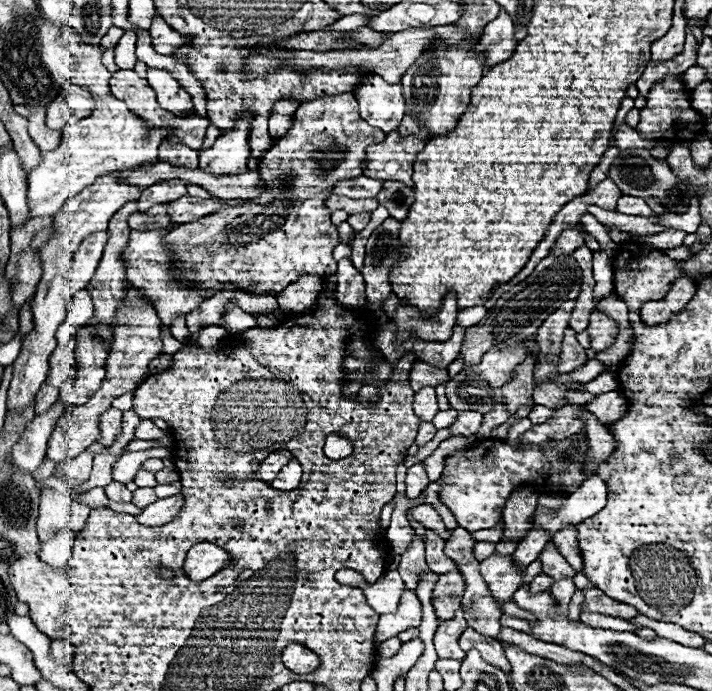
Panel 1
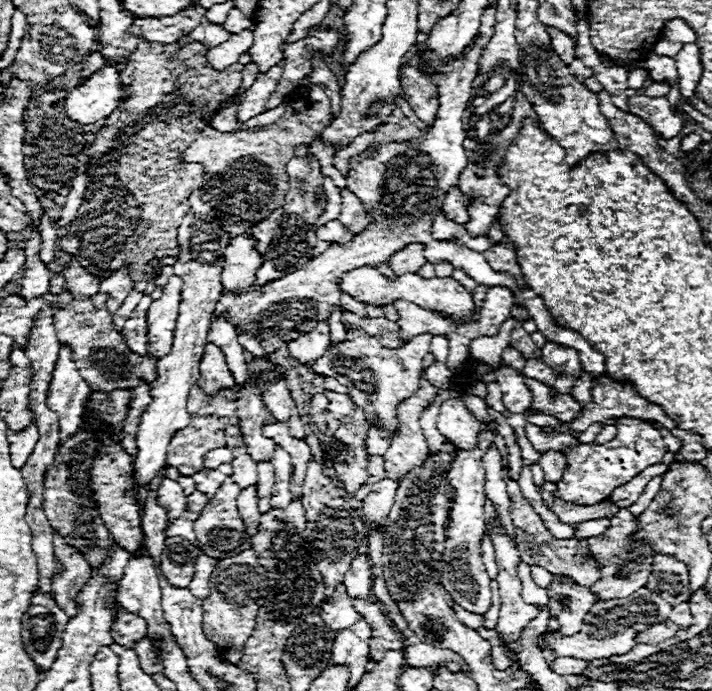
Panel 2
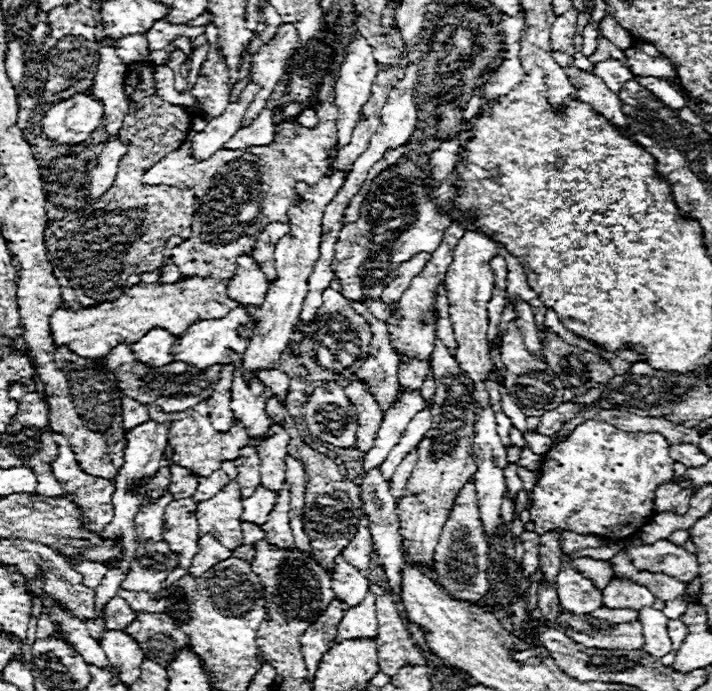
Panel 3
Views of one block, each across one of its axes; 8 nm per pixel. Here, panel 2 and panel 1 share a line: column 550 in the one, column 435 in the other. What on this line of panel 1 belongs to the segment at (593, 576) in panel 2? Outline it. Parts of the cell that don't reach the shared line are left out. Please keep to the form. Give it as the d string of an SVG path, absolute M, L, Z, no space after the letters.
M426 532L426 562L430 570L436 574L446 574L450 570L456 570L456 564L444 554L444 542L446 540L442 536Z

